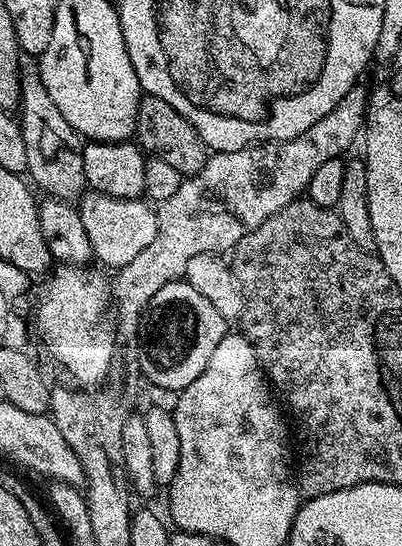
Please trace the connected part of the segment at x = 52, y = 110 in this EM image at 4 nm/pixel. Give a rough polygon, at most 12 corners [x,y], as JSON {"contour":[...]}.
{"contour":[[24,74],[17,120],[26,174],[44,196],[88,190],[84,140],[38,74]]}

